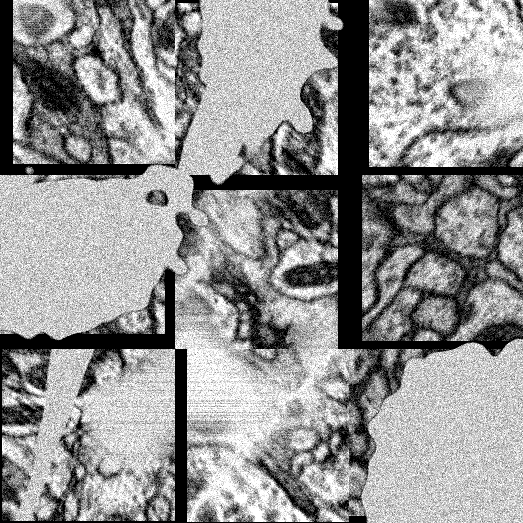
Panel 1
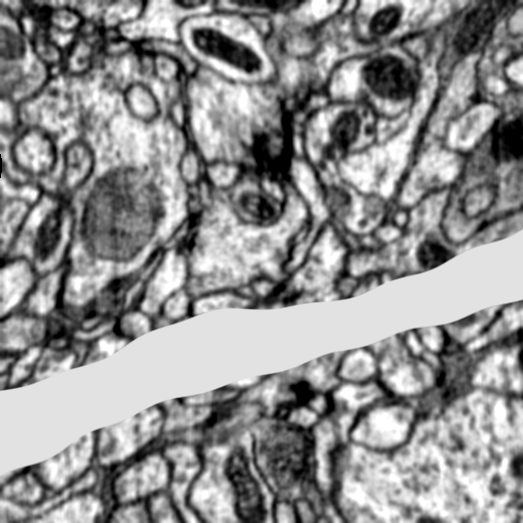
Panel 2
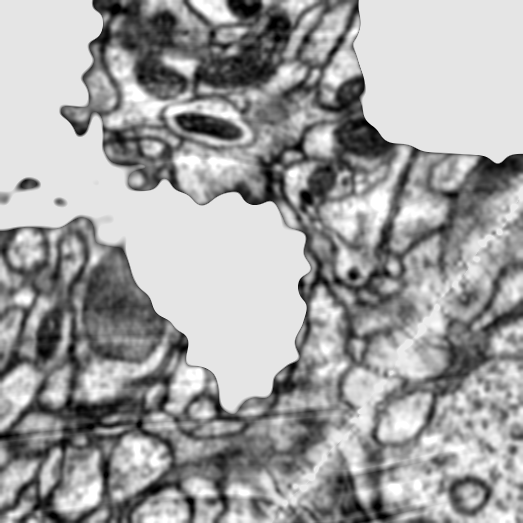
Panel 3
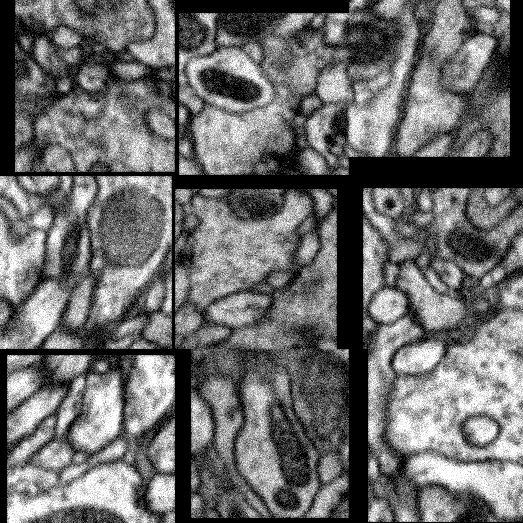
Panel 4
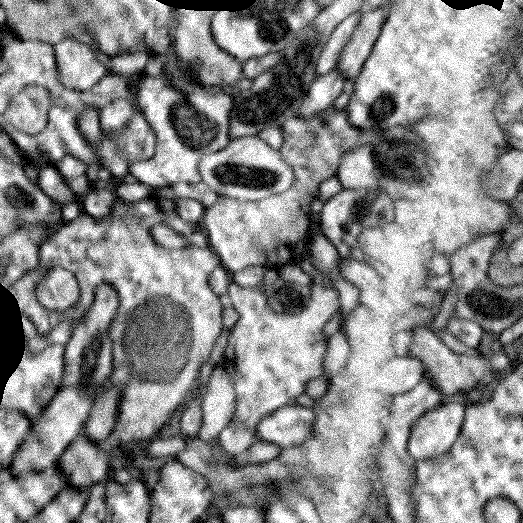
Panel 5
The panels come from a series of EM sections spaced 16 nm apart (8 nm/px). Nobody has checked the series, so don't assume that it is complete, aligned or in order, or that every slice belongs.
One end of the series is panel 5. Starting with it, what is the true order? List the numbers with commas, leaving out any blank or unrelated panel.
5, 4, 3, 2, 1

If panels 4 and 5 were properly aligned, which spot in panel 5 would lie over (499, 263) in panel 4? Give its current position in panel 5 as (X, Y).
(520, 318)

